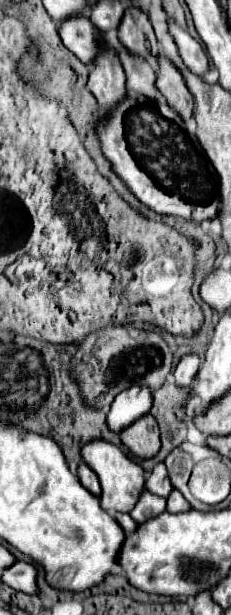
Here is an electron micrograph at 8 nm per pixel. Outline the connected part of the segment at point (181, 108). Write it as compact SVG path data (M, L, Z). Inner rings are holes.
M159 58L159 72L157 72L157 88L167 98L171 110L175 110L183 120L193 116L193 96L185 86L181 72L167 60Z

